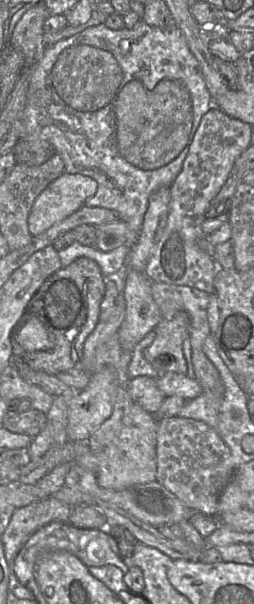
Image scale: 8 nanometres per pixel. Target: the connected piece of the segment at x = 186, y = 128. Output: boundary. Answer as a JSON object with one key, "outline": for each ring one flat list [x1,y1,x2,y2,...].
{"outline":[[141,19,131,29,124,27,121,30,112,30,104,24,99,24,45,46,36,62,28,69,29,83,23,116,23,135,35,135,51,143,55,153,59,154,64,162,65,173,83,174,97,182,97,191,92,197,86,199,85,206,110,209,117,214,119,220,124,221,132,230,140,232,150,195,160,187,172,185,182,169,202,116,214,106,200,65,190,51,182,32,176,26,168,29,150,26]]}

